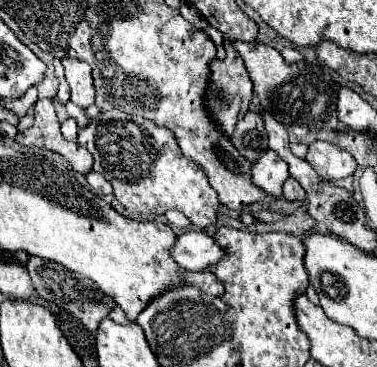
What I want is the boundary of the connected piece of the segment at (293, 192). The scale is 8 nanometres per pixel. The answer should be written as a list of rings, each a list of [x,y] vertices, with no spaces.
[[[288,178],[284,182],[284,198],[286,200],[304,200],[304,188],[294,180],[294,178]]]

